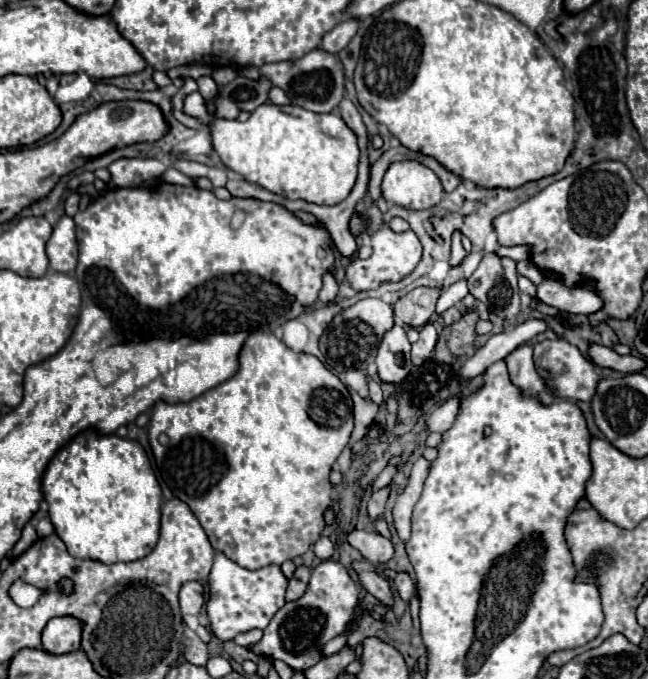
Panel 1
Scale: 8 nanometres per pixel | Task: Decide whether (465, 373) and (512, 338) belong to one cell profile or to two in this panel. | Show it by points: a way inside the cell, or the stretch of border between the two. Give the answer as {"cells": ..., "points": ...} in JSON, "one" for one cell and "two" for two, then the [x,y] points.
{"cells":"one","points":[[488,358]]}

